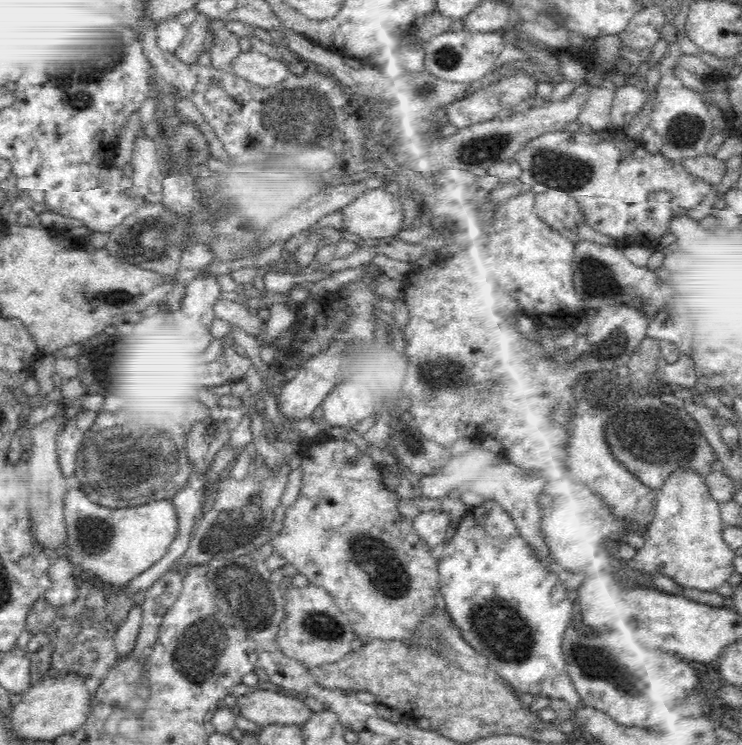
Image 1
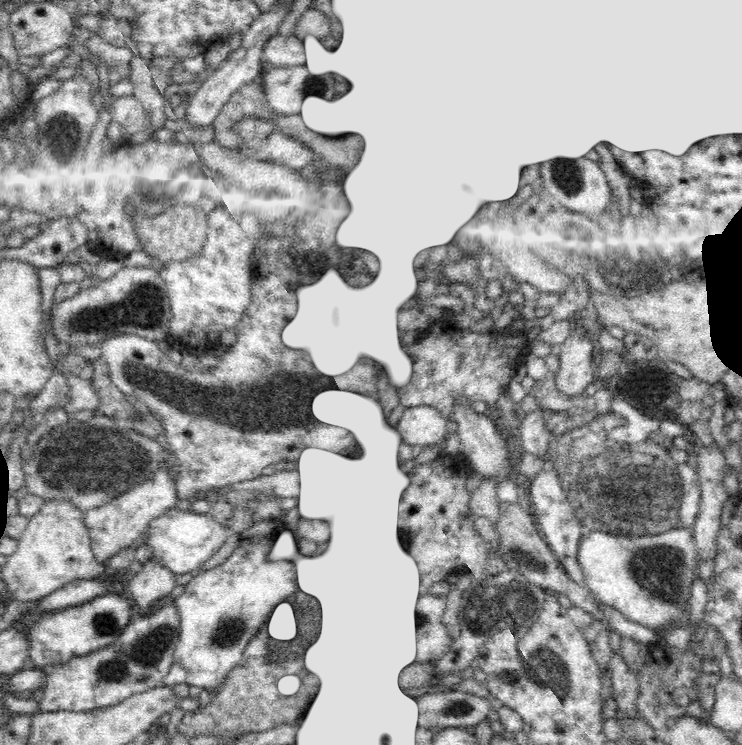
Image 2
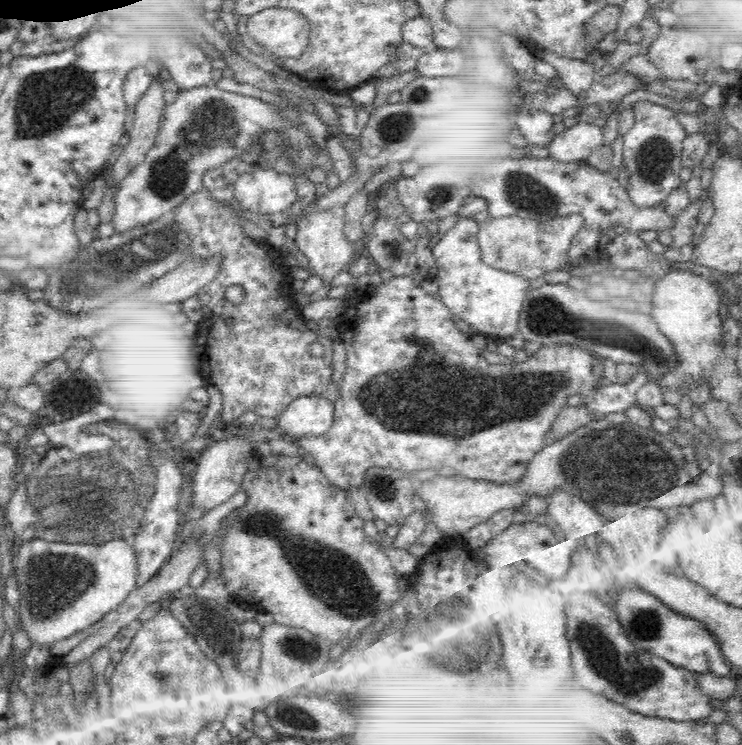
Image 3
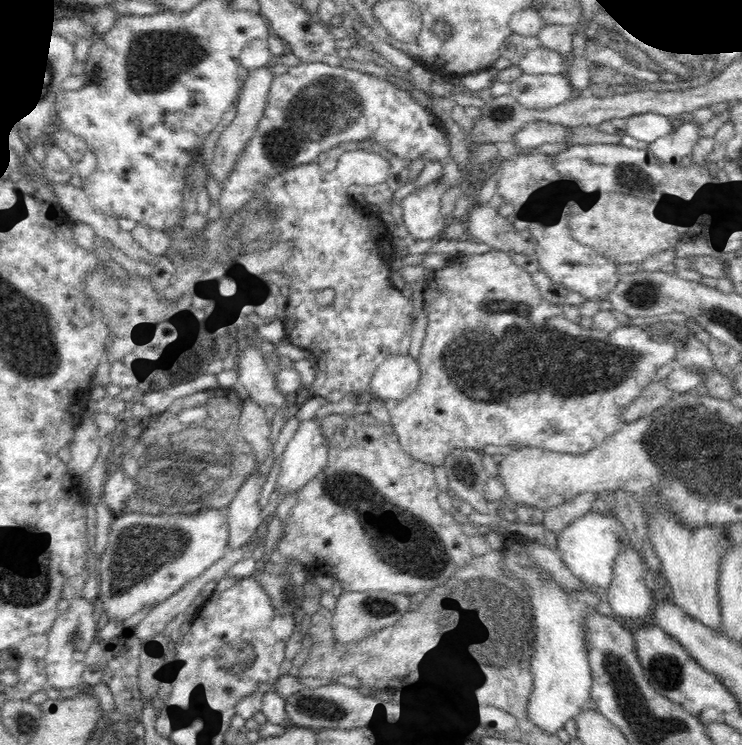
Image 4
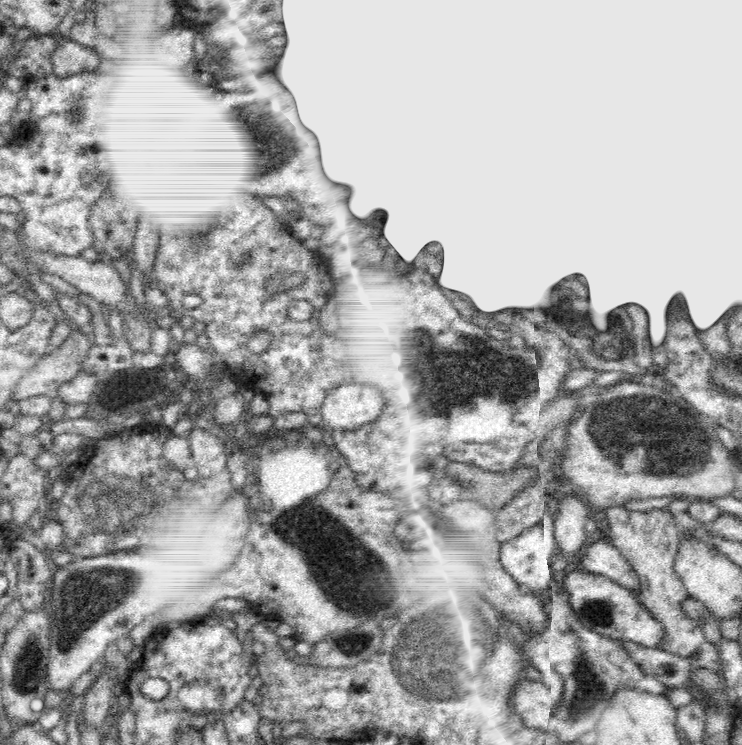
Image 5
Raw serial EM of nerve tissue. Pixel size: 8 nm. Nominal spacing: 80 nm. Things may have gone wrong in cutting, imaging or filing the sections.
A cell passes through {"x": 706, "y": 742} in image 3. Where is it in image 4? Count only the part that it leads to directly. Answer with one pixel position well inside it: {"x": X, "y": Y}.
{"x": 598, "y": 734}

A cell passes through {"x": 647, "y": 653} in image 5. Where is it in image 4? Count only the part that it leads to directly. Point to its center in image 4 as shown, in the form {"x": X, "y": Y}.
{"x": 733, "y": 743}

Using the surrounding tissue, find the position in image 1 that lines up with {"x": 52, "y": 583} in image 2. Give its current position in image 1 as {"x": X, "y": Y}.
{"x": 690, "y": 576}

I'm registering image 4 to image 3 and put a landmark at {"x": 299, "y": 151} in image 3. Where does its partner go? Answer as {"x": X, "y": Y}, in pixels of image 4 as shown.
{"x": 405, "y": 131}

